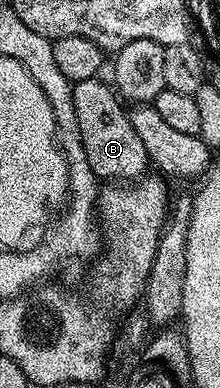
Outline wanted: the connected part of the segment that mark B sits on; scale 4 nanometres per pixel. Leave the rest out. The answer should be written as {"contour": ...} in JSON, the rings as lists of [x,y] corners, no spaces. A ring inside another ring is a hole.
{"contour":[[[102,78],[80,80],[74,84],[72,102],[76,102],[76,122],[80,125],[80,142],[84,142],[86,161],[95,176],[106,182],[133,182],[147,175],[151,162],[144,150],[144,142],[140,142],[136,130],[132,130],[129,111],[124,107],[117,91],[107,81],[106,84]]]}

